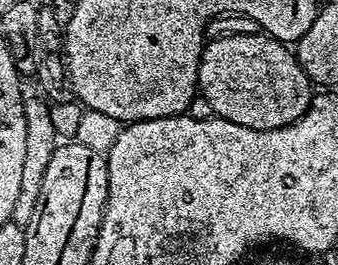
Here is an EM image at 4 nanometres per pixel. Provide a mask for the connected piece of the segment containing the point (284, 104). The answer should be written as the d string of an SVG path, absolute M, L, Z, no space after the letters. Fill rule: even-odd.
M264 32L251 36L210 37L201 49L197 89L209 101L216 117L226 118L235 124L243 124L243 128L256 130L290 126L305 115L315 93L308 76L297 62L296 53L286 43L271 38Z

